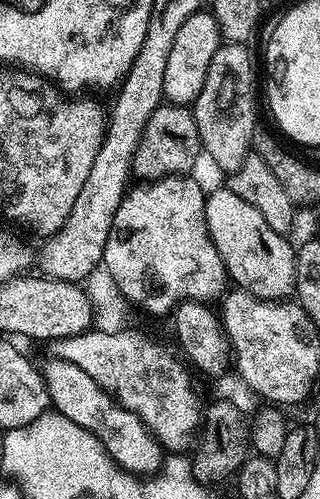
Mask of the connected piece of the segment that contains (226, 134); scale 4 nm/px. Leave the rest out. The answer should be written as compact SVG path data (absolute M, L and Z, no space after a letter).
M221 43L220 49L210 58L206 82L194 105L194 115L201 149L224 174L237 172L244 159L253 151L252 136L256 133L256 68L252 56L243 44Z

